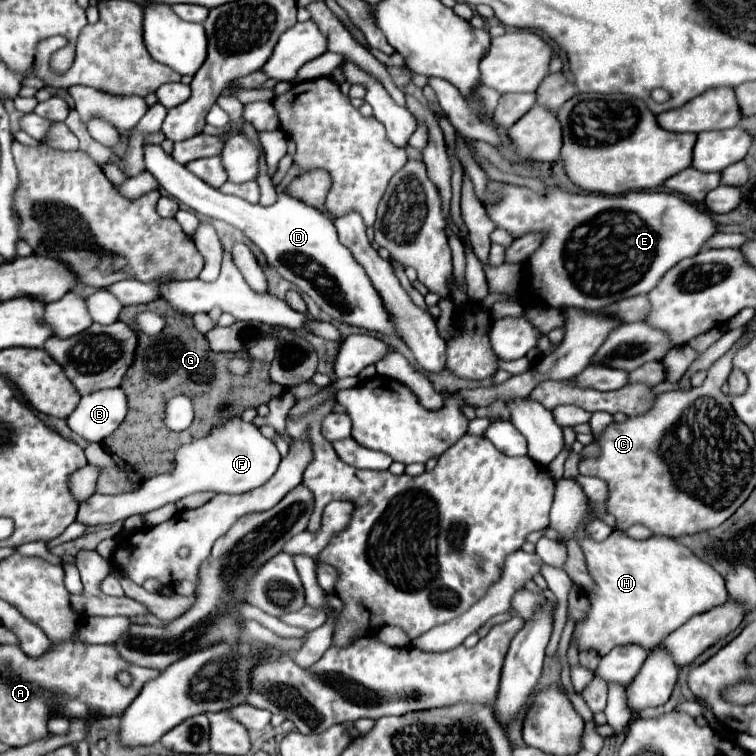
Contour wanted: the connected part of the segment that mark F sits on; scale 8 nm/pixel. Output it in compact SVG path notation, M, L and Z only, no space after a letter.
M230 416L226 418L224 424L214 426L208 436L180 446L176 450L174 462L176 464L170 472L144 480L142 486L132 492L116 496L94 494L94 498L88 498L88 502L84 502L84 506L78 508L76 522L86 526L124 522L134 514L146 514L158 510L166 504L178 502L180 498L196 492L224 492L224 494L250 492L262 486L266 480L270 480L270 476L276 472L280 464L280 452L274 442L262 436L256 424L244 422L242 416Z

